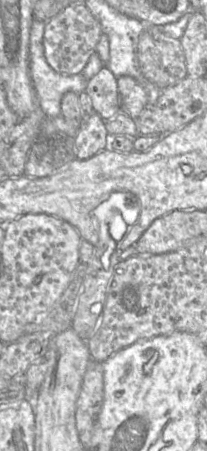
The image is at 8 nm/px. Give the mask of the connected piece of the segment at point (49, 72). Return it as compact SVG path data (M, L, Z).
M33 19L29 40L29 71L38 98L39 109L47 117L61 115L61 100L66 92L81 94L88 81L82 73L64 75L55 72L44 55L43 35L45 22Z

